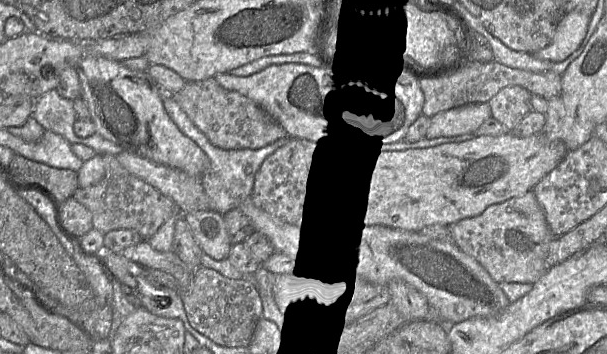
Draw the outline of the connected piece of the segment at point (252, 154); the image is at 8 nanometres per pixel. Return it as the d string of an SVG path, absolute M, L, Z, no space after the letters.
M174 97L163 100L163 106L179 130L185 136L193 140L208 156L210 167L202 175L200 180L209 199L210 209L215 210L222 215L234 208L238 208L245 199L251 196L254 185L254 176L264 160L277 149L287 144L291 139L286 136L285 138L279 139L274 143L259 149L223 150L209 141L206 135L189 119Z

